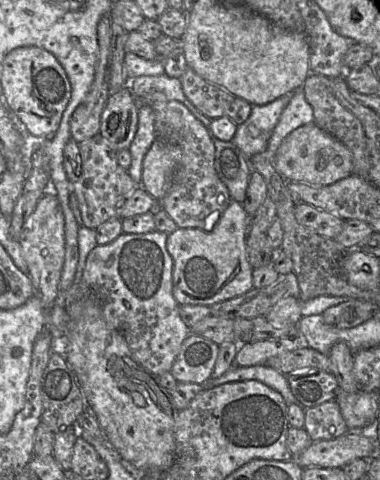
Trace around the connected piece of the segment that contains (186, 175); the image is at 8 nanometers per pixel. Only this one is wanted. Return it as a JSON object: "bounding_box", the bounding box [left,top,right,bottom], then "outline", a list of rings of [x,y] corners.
{"bounding_box":[139,92,232,231],"outline":[[[163,92],[147,94],[139,105],[152,108],[155,121],[155,138],[180,147],[182,155],[172,183],[165,196],[158,202],[179,228],[199,228],[211,231],[232,200],[226,185],[219,179],[215,167],[215,145],[205,127],[187,107],[176,100],[169,100]]]}

